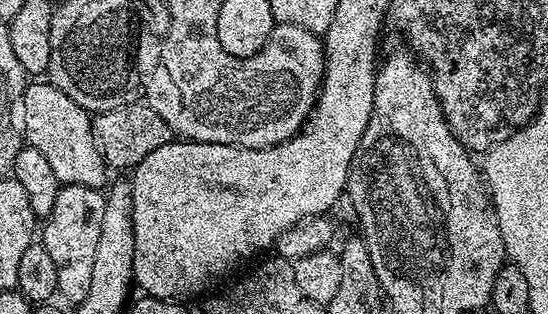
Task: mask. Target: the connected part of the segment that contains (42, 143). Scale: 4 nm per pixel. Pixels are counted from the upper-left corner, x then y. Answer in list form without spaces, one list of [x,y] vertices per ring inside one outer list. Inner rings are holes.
[[[49,82],[28,83],[23,97],[25,98],[24,141],[49,161],[49,167],[52,168],[53,174],[57,174],[60,185],[76,184],[102,189],[108,183],[109,169],[97,150],[97,142],[91,129],[92,113],[77,106],[73,98],[61,94],[61,90],[57,90],[57,86]]]

